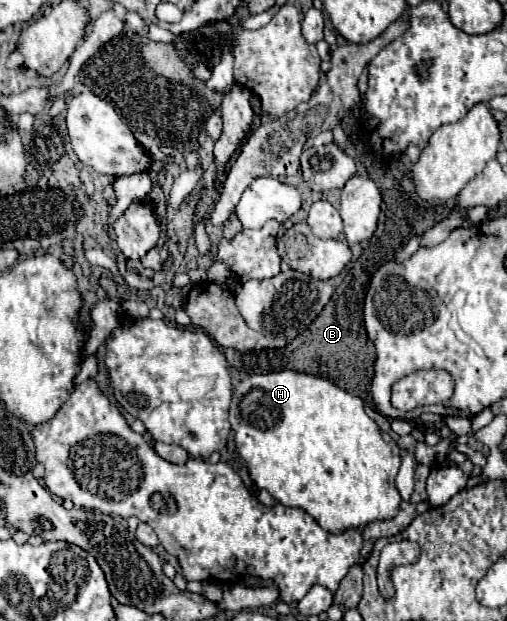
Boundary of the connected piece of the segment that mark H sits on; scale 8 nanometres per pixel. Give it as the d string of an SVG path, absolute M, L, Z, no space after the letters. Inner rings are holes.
M281 370L281 372L271 372L271 374L253 374L253 376L247 376L245 380L241 380L241 384L233 392L231 410L229 410L229 422L231 422L233 430L235 430L237 452L245 460L255 486L265 488L275 498L275 502L279 502L283 506L305 508L319 522L319 526L323 530L339 534L339 532L345 532L349 528L365 528L369 522L389 520L389 518L393 518L399 512L401 496L399 496L399 490L395 488L395 476L397 476L397 470L399 470L399 464L401 464L401 456L399 456L397 442L387 432L381 432L381 428L365 414L363 400L359 396L353 396L353 394L341 390L333 382L329 382L325 378L311 376L311 374L293 372L293 370Z

